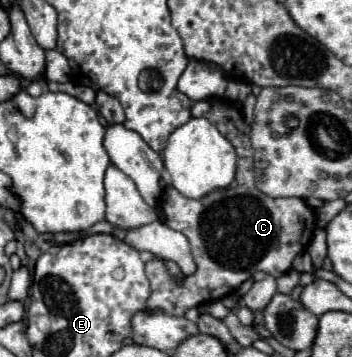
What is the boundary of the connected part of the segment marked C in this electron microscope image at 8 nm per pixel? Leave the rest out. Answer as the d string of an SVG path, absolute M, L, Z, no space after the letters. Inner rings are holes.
M201 100L191 106L193 116L205 116L217 130L233 144L237 152L237 176L233 180L231 196L205 196L189 200L173 186L165 186L159 212L161 220L187 236L197 270L183 280L173 278L161 258L145 264L151 280L151 296L145 310L161 310L171 316L183 316L189 308L219 300L237 290L255 272L279 276L287 272L299 252L305 252L315 230L313 210L301 198L269 198L257 190L253 178L253 148L249 144L249 126L245 124L237 104L227 100Z

